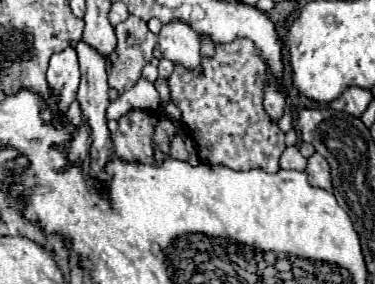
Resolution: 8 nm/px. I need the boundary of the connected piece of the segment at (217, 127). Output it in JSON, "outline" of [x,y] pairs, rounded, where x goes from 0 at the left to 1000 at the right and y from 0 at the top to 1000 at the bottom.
{"outline":[[[635,137],[603,158],[576,158],[576,194],[560,208],[539,208],[539,264],[517,264],[491,236],[469,229],[459,271],[448,278],[453,327],[464,370],[485,391],[485,426],[501,440],[512,489],[523,496],[523,532],[539,567],[560,581],[597,581],[624,602],[667,602],[667,595],[704,595],[709,609],[741,602],[741,560],[757,532],[757,468],[741,454],[736,433],[720,426],[715,398],[704,391],[704,306],[715,285],[709,229],[693,208],[677,151],[661,137]]]}

